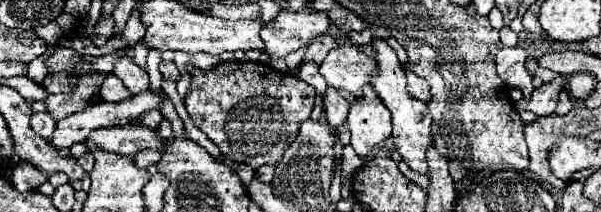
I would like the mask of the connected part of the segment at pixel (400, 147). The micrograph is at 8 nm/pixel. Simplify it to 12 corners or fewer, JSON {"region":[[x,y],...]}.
{"region":[[374,40],[372,86],[392,112],[392,140],[410,170],[428,174],[428,104],[406,92],[396,52]]}

